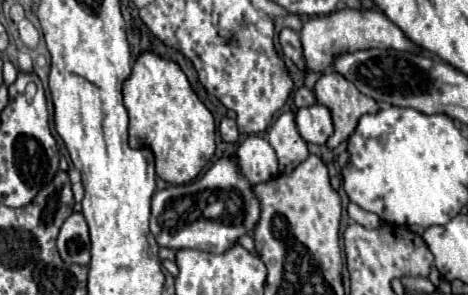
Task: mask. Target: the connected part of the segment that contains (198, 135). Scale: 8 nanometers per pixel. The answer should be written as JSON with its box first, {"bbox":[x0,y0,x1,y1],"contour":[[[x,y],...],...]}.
{"bbox":[124,50,214,184],"contour":[[[150,50],[142,52],[140,58],[132,66],[130,78],[124,82],[124,106],[130,114],[130,144],[138,148],[140,144],[148,146],[156,156],[156,174],[170,184],[184,184],[200,174],[206,162],[214,156],[214,118],[210,110],[198,100],[192,90],[184,70]]]}

